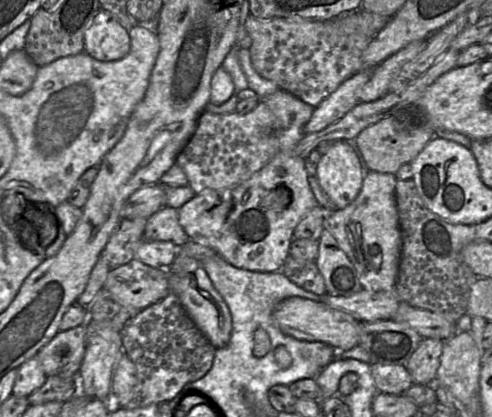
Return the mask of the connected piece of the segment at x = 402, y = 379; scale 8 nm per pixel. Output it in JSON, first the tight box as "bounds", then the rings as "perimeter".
{"bounds":[371,363,413,395],"perimeter":[[[371,363],[371,373],[379,392],[400,395],[413,384],[405,365]]]}

